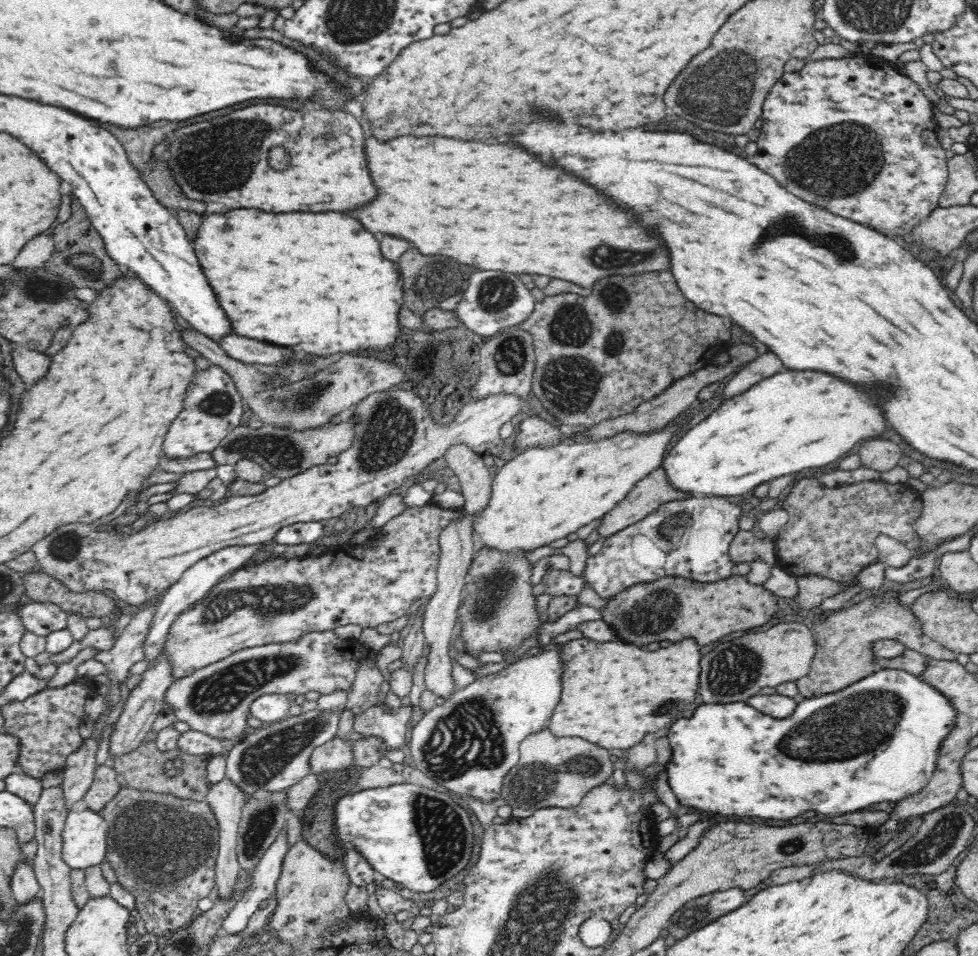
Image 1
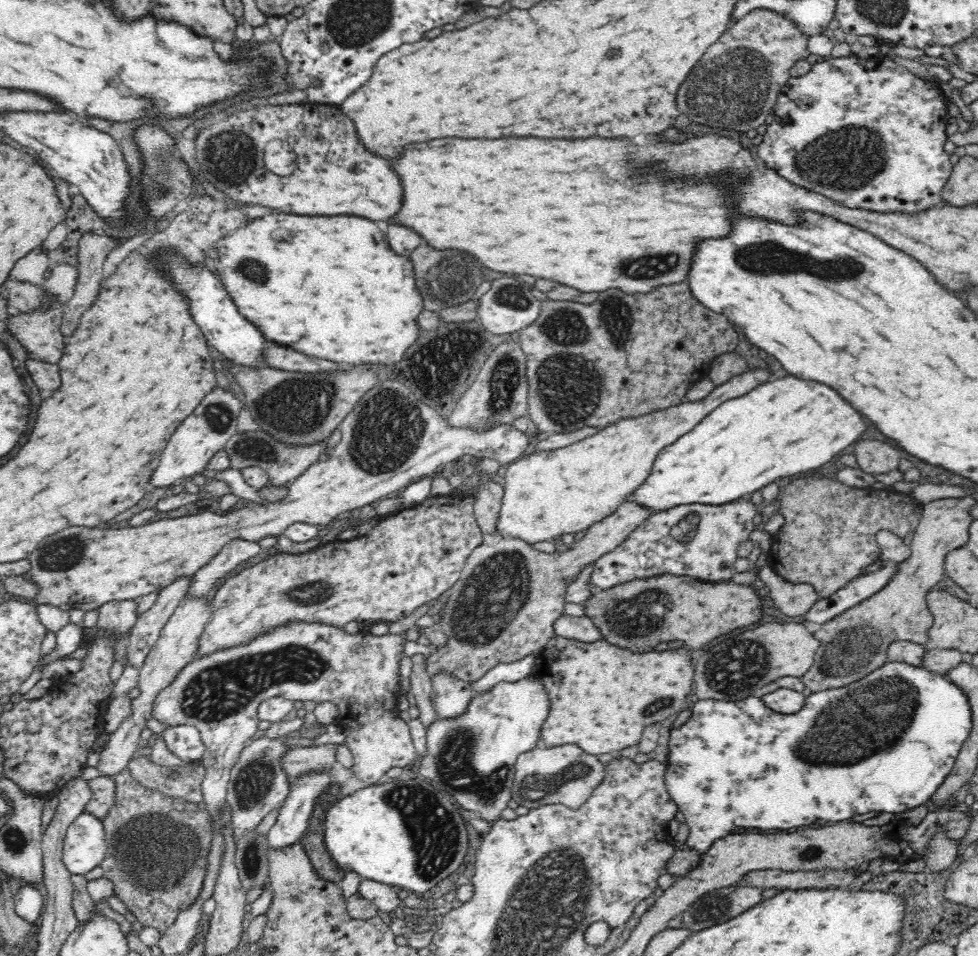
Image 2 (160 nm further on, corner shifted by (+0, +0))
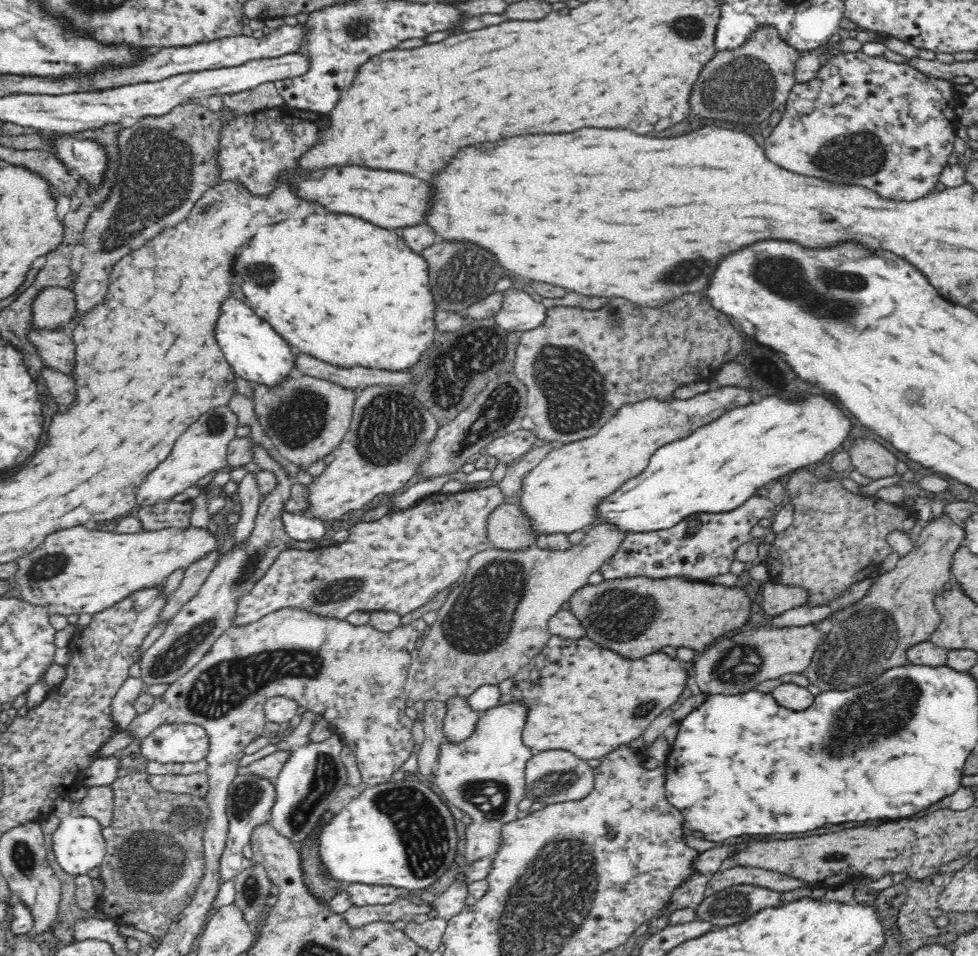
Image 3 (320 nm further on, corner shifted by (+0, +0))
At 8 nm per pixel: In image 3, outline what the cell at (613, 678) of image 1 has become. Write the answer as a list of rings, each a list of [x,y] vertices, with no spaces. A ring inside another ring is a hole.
[[[551,636],[546,646],[531,658],[512,678],[503,680],[499,685],[498,705],[513,703],[522,698],[522,704],[528,708],[528,720],[524,728],[524,742],[530,748],[540,750],[570,750],[582,760],[602,758],[620,744],[628,744],[644,734],[646,726],[670,704],[674,704],[686,684],[686,672],[678,666],[678,660],[668,658],[666,654],[650,654],[640,660],[626,660],[612,650],[604,650],[592,640]],[[654,702],[652,710],[646,716],[636,716],[636,710],[642,704]]]

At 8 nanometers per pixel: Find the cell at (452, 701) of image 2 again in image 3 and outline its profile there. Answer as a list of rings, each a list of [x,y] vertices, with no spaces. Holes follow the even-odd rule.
[[[452,697],[446,703],[447,713],[443,720],[445,740],[450,743],[464,742],[474,732],[478,714],[468,707],[464,697]]]

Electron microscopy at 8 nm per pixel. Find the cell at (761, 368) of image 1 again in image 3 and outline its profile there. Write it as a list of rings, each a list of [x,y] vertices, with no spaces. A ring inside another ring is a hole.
[[[718,386],[688,400],[675,398],[662,402],[648,398],[622,406],[594,436],[549,450],[542,462],[524,478],[520,506],[529,518],[531,528],[540,535],[556,532],[568,535],[580,528],[592,527],[596,522],[598,500],[618,491],[630,478],[638,477],[661,446],[686,438],[734,408],[750,406],[755,399],[753,395],[753,390]]]

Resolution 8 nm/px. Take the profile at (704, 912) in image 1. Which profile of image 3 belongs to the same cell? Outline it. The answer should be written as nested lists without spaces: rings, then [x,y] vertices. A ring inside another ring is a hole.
[[[755,885],[732,886],[708,896],[697,907],[696,918],[727,927],[752,918],[758,911],[782,906],[782,896],[782,892]]]

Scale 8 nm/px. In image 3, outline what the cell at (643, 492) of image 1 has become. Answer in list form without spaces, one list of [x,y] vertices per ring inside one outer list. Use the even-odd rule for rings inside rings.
[[[608,523],[593,525],[586,529],[586,536],[578,545],[572,545],[569,550],[549,551],[547,549],[540,549],[537,546],[527,548],[525,551],[506,551],[500,550],[492,546],[490,549],[483,550],[475,554],[468,561],[467,571],[462,576],[462,579],[456,583],[456,586],[450,591],[446,602],[436,611],[437,620],[431,625],[428,634],[423,638],[422,644],[418,647],[418,658],[412,660],[410,668],[408,669],[408,676],[405,682],[406,697],[414,701],[442,701],[447,702],[452,697],[470,696],[477,688],[484,685],[499,685],[503,680],[512,678],[523,666],[526,666],[534,655],[537,655],[547,643],[547,639],[551,637],[549,631],[550,617],[554,616],[562,608],[564,602],[568,602],[570,597],[582,586],[589,584],[589,576],[599,570],[602,563],[614,556],[614,552],[618,550],[622,538],[625,534],[618,529],[614,529],[614,525]]]

